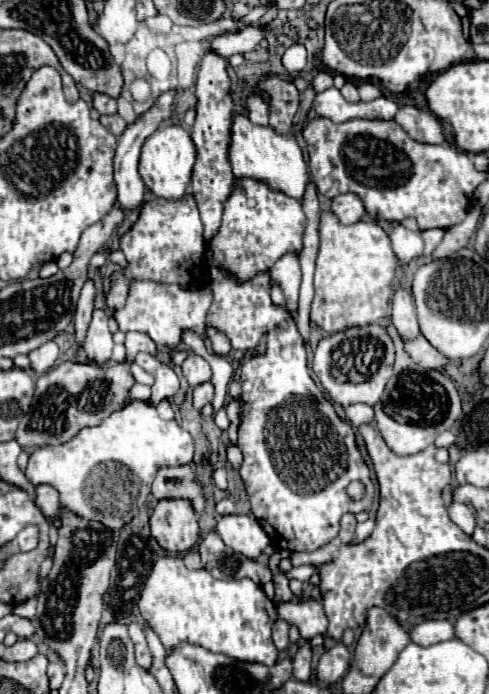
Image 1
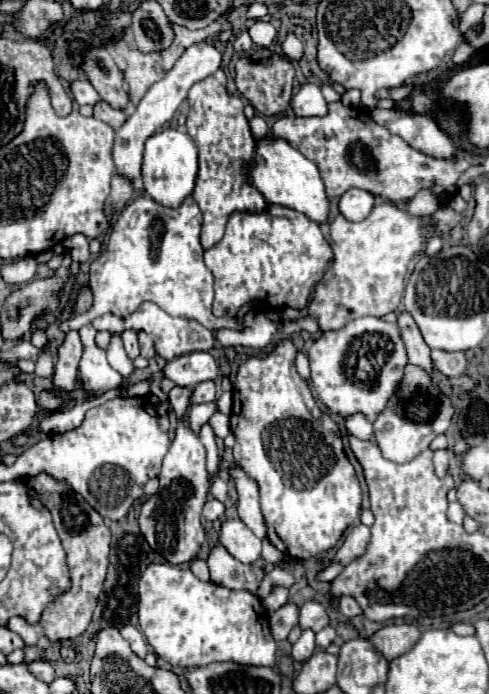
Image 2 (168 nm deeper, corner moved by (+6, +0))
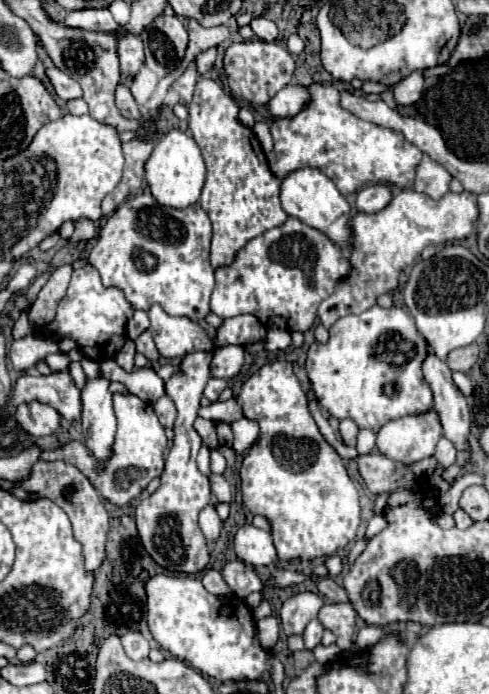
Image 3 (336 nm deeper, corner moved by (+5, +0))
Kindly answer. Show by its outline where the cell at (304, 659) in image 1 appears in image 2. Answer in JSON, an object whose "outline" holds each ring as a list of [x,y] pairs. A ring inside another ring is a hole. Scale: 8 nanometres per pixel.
{"outline":[[[310,629],[302,631],[300,639],[292,645],[292,657],[296,661],[306,661],[312,653],[316,651],[316,643],[314,643],[314,633]]]}

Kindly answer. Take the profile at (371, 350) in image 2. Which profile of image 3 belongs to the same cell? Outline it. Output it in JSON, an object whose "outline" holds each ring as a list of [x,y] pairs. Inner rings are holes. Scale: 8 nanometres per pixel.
{"outline":[[[375,305],[359,315],[341,317],[329,329],[327,343],[313,343],[309,347],[305,369],[309,381],[313,383],[319,405],[325,407],[335,419],[339,421],[353,419],[357,427],[379,431],[387,421],[433,409],[433,393],[429,385],[423,381],[421,373],[421,363],[425,355],[427,355],[427,341],[417,333],[415,321],[409,317],[409,313],[399,307],[383,309]]]}

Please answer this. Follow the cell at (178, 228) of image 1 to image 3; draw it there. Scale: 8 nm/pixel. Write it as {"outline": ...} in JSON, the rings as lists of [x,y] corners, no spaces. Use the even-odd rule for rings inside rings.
{"outline":[[[141,193],[127,199],[101,227],[99,239],[89,253],[89,265],[93,265],[105,287],[117,287],[123,291],[127,303],[137,309],[149,309],[153,303],[159,303],[169,315],[187,317],[201,321],[209,315],[209,299],[213,293],[215,277],[209,263],[209,243],[211,243],[211,221],[199,203],[185,209],[161,207],[151,193]]]}

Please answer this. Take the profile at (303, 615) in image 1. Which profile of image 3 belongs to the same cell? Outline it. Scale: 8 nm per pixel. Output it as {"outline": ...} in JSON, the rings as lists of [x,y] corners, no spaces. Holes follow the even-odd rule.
{"outline":[[[325,603],[317,615],[319,623],[337,635],[339,649],[347,649],[353,643],[355,611],[351,603]]]}

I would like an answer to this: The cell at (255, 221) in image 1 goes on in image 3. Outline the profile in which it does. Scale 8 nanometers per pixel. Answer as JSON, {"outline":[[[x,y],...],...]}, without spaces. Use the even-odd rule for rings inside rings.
{"outline":[[[289,217],[281,227],[273,227],[251,239],[237,251],[231,265],[215,269],[215,289],[211,311],[221,319],[237,315],[257,315],[263,325],[277,325],[305,333],[315,325],[319,303],[329,297],[347,275],[349,261],[325,233]]]}

